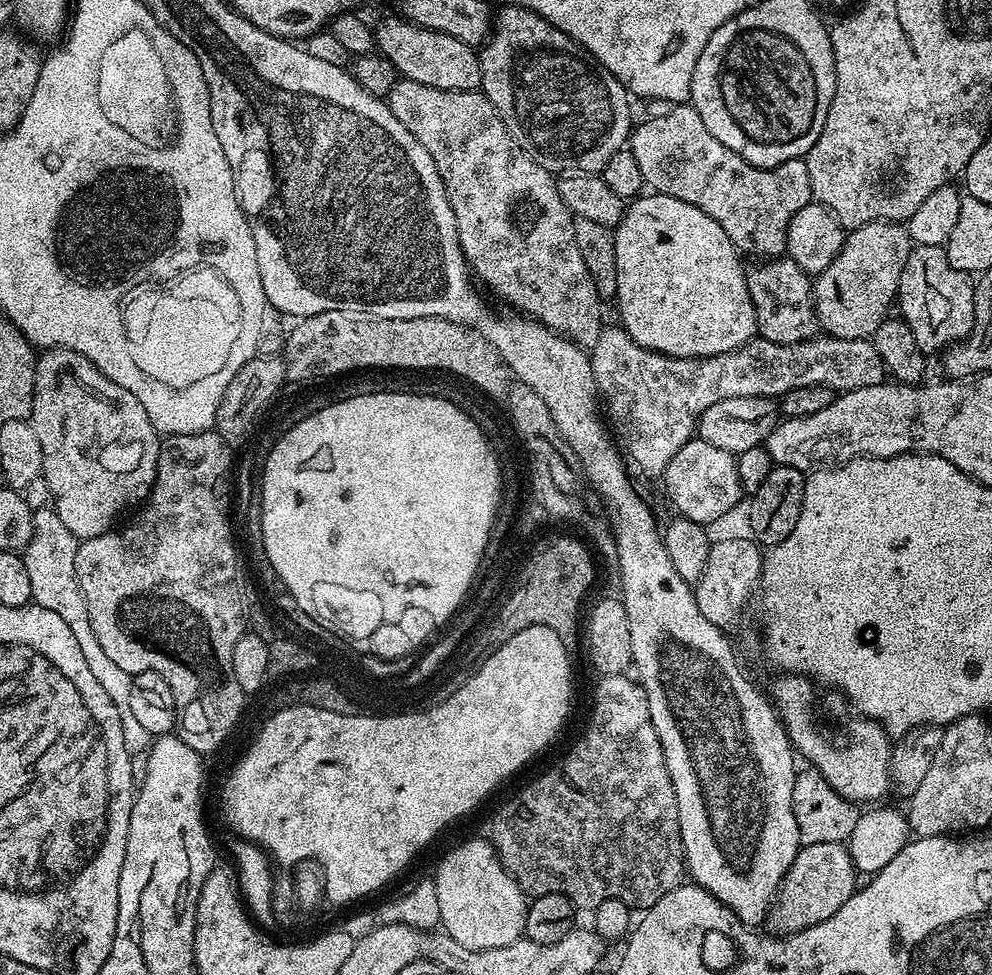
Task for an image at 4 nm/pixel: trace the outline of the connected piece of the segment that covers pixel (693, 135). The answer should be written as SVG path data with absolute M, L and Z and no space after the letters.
M688 102L675 105L670 114L648 116L641 124L639 121L630 133L630 147L642 169L645 185L653 193L690 202L690 206L698 206L702 214L710 214L710 218L726 230L726 238L730 238L732 245L744 254L749 252L752 256L764 256L760 258L783 257L788 251L790 218L794 218L794 214L812 200L810 170L806 170L803 158L787 160L776 168L755 168L734 154L730 146L722 146L722 142L706 130L706 122L702 122L698 110Z

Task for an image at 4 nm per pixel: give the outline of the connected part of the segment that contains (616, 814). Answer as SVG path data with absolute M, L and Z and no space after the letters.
M623 674L606 676L599 681L596 697L592 700L592 713L588 716L588 725L580 736L580 741L557 762L548 768L537 780L532 780L513 800L508 800L496 812L492 820L492 836L490 843L495 846L498 858L507 872L518 882L518 886L529 897L546 894L562 894L573 908L577 910L594 910L602 902L617 900L627 904L629 909L647 910L658 902L658 898L666 898L670 890L685 883L684 847L682 834L678 826L678 798L674 798L674 786L670 782L670 770L666 770L666 758L662 754L662 742L658 742L658 734L654 730L654 722L650 718L650 702L646 690L639 684L630 682Z

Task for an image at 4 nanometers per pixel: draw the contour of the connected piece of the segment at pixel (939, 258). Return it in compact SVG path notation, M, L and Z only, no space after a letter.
M915 245L908 256L906 266L902 270L900 285L896 291L898 297L898 312L906 326L910 326L910 334L914 334L914 342L918 342L920 351L925 354L943 353L949 346L961 341L970 335L976 321L976 307L974 294L976 293L969 273L954 270L948 261L948 253L941 246Z

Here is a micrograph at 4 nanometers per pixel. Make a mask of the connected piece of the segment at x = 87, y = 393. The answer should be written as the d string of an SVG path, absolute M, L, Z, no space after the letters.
M46 348L37 355L30 423L34 434L38 434L39 444L42 445L42 462L44 463L42 480L43 483L48 483L48 492L52 495L51 507L55 508L58 518L62 518L66 530L70 530L70 534L74 534L77 541L89 540L109 531L115 525L112 523L115 522L116 515L119 512L126 511L131 504L137 503L136 505L139 505L148 499L148 491L152 488L152 483L156 477L158 454L162 443L161 437L158 435L155 426L150 422L142 402L138 402L138 398L134 398L134 394L130 394L128 387L123 383L120 384L106 378L106 374L102 374L102 370L98 370L98 366L91 364L82 354L78 354L69 348Z

